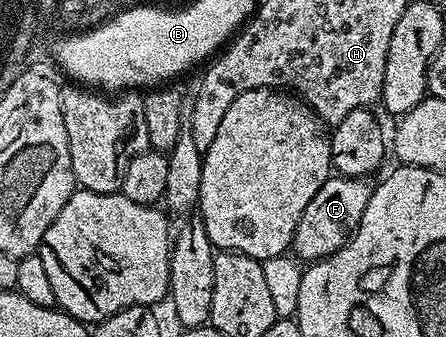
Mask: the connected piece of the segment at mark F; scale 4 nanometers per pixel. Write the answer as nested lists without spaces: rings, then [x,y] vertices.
[[[341,175],[330,176],[324,187],[320,187],[320,191],[312,195],[312,203],[308,203],[297,223],[292,246],[293,256],[302,263],[322,261],[332,256],[340,246],[350,240],[350,234],[364,215],[364,207],[368,207],[371,192],[372,185],[369,180]]]

